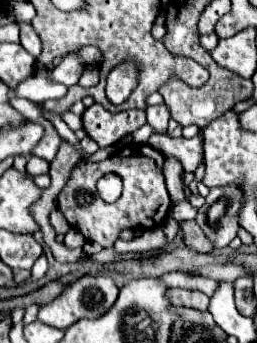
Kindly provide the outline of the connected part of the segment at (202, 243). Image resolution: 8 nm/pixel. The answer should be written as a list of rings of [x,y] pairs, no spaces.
[[[183,221],[181,229],[183,229],[183,241],[187,247],[191,247],[199,253],[213,251],[213,245],[209,245],[209,237],[205,237],[205,233],[201,233],[201,227],[197,225],[197,221]]]

